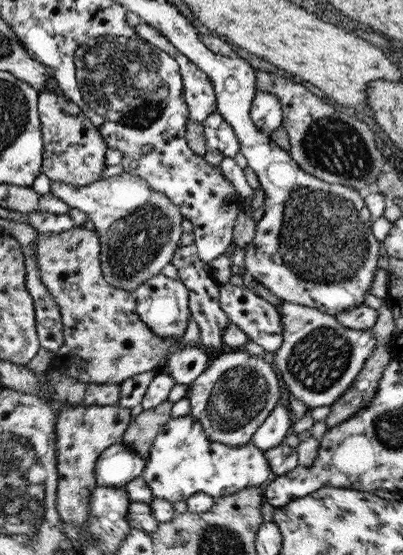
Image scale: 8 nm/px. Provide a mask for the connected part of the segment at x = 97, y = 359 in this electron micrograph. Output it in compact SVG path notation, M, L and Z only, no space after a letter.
M73 226L71 229L67 231L63 231L61 233L56 233L53 235L52 233L39 233L37 231L37 258L36 262L38 263L38 270L40 273L41 281L43 285L47 288L47 291L51 294L51 297L55 300L57 307L59 308L61 327L62 327L62 342L59 346L59 349L54 353L53 359L53 368L56 369L62 375L66 375L75 381L81 381L83 383L95 383L97 385L101 384L119 384L125 379L129 379L134 375L153 370L161 363L161 360L165 358L165 353L168 353L168 349L174 343L174 339L170 337L159 337L155 332L152 332L139 318L137 312L135 311L135 300L132 296L132 292L125 291L124 289L119 289L109 285L102 276L100 270L100 261L99 261L99 241L96 236L95 231L90 231L85 228L81 228L80 226Z

